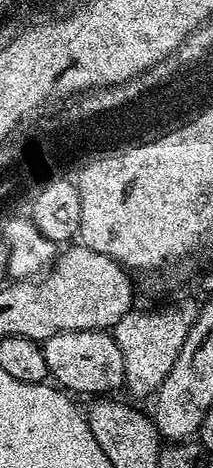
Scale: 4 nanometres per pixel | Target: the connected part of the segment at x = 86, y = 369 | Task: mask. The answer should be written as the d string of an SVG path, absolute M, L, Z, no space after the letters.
M83 329L69 333L56 333L49 341L43 342L42 348L48 377L61 390L71 391L73 394L104 395L107 394L104 393L107 389L121 388L125 384L123 351L120 350L111 332Z

